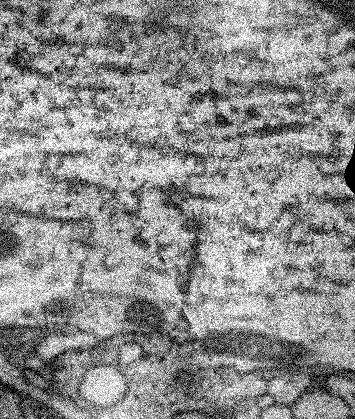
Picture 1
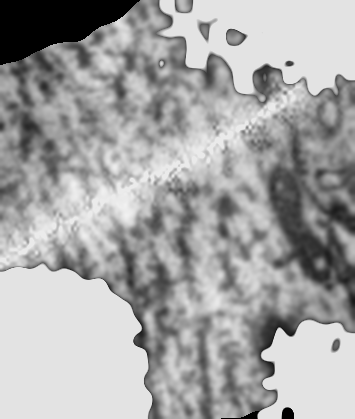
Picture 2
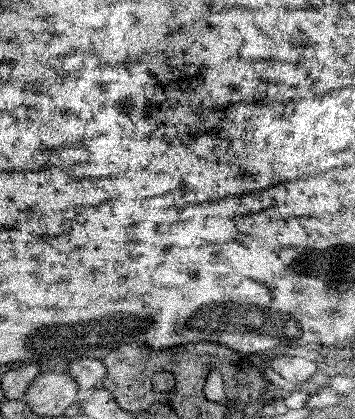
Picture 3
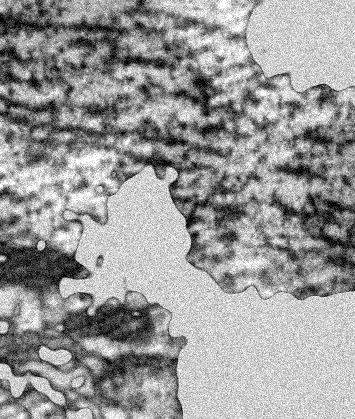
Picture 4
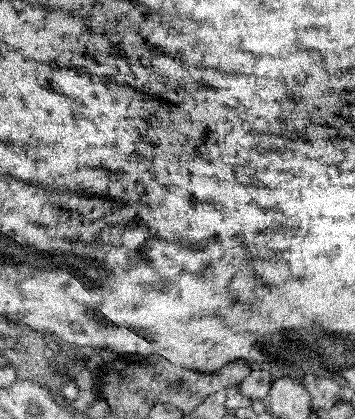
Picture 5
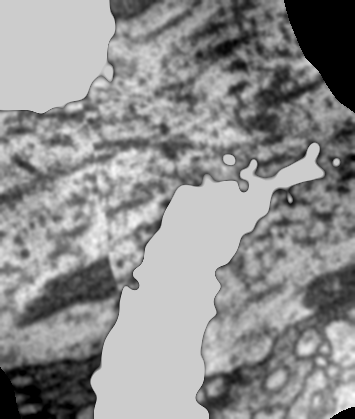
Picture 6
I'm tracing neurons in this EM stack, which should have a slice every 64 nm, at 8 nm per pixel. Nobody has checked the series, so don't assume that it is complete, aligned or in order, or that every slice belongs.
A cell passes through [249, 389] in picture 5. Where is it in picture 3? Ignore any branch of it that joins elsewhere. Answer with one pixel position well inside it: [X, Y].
[90, 372]

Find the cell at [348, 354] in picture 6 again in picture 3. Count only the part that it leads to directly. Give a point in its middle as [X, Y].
[51, 394]

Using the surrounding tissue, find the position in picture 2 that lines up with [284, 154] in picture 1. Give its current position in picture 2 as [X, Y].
[79, 144]

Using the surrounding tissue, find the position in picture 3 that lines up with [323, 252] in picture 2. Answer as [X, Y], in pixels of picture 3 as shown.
[279, 336]

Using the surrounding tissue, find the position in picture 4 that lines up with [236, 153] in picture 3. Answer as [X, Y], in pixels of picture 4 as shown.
[112, 145]

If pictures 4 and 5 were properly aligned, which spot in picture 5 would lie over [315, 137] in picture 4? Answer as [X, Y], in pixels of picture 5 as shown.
[340, 153]

